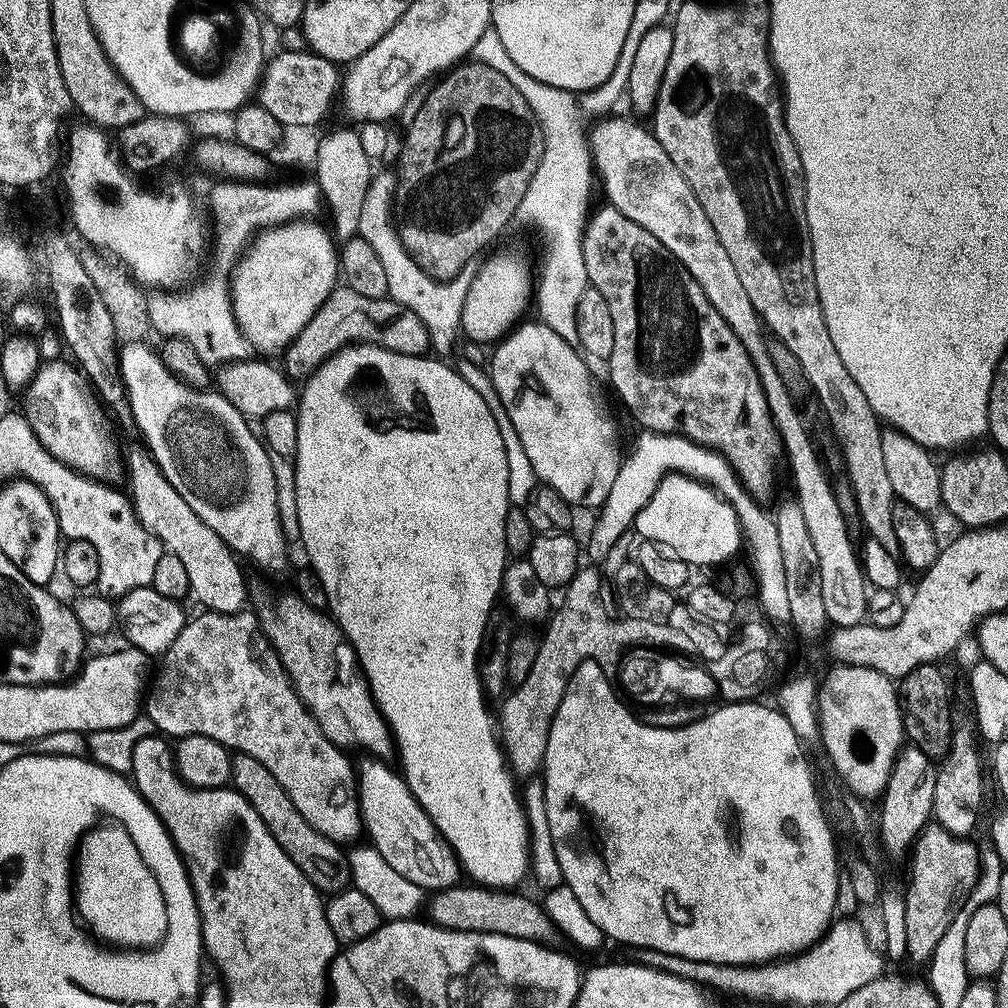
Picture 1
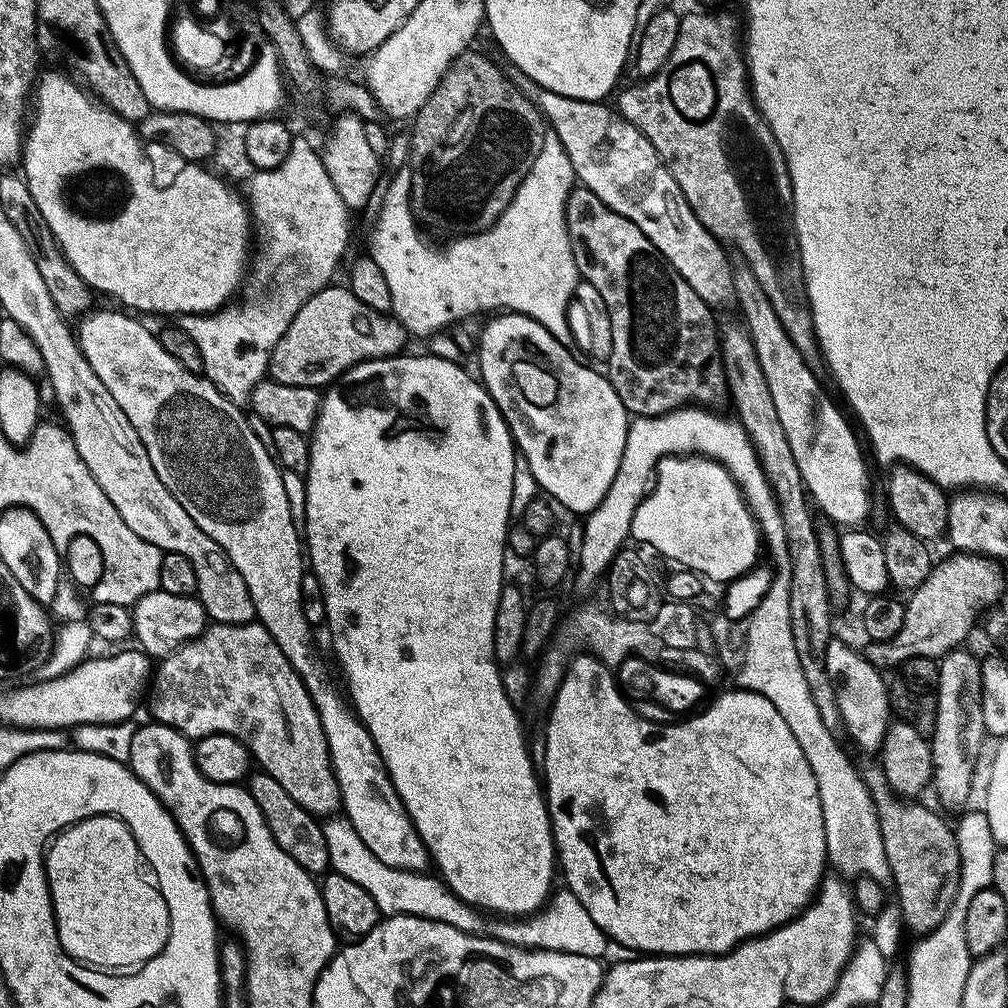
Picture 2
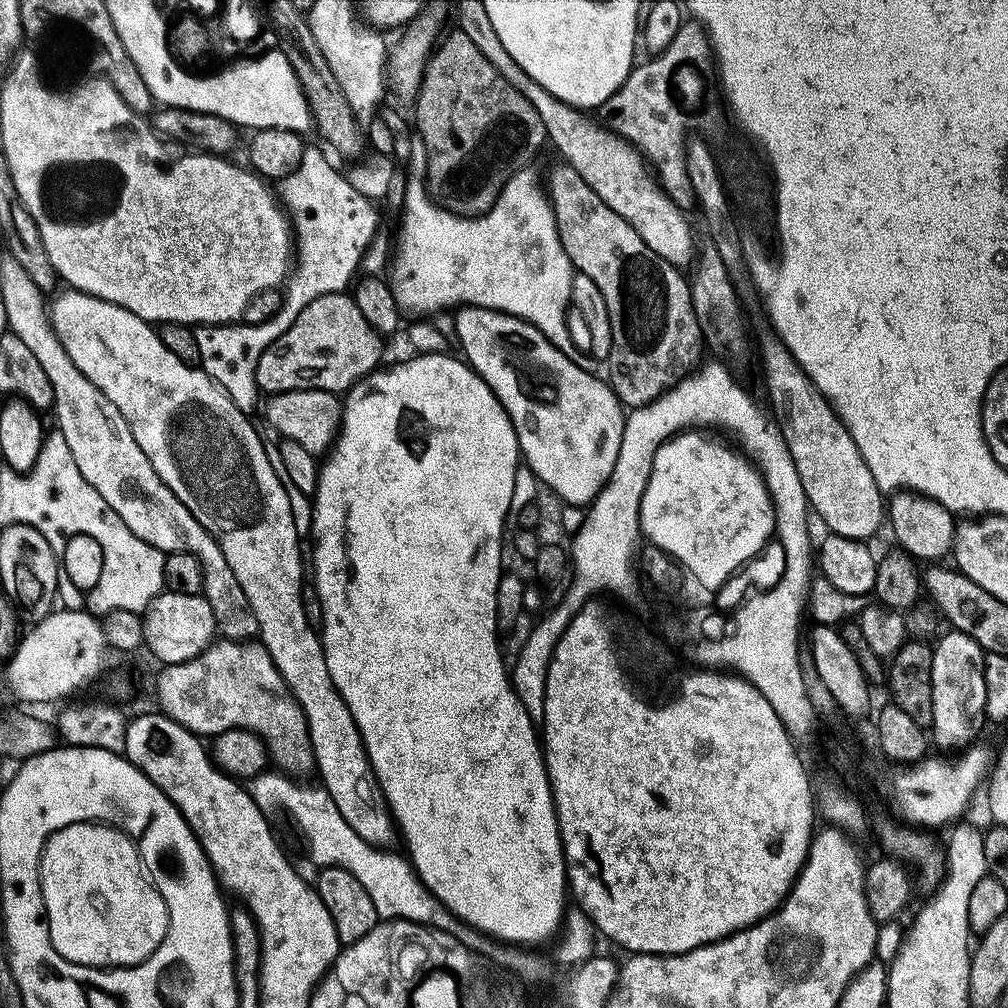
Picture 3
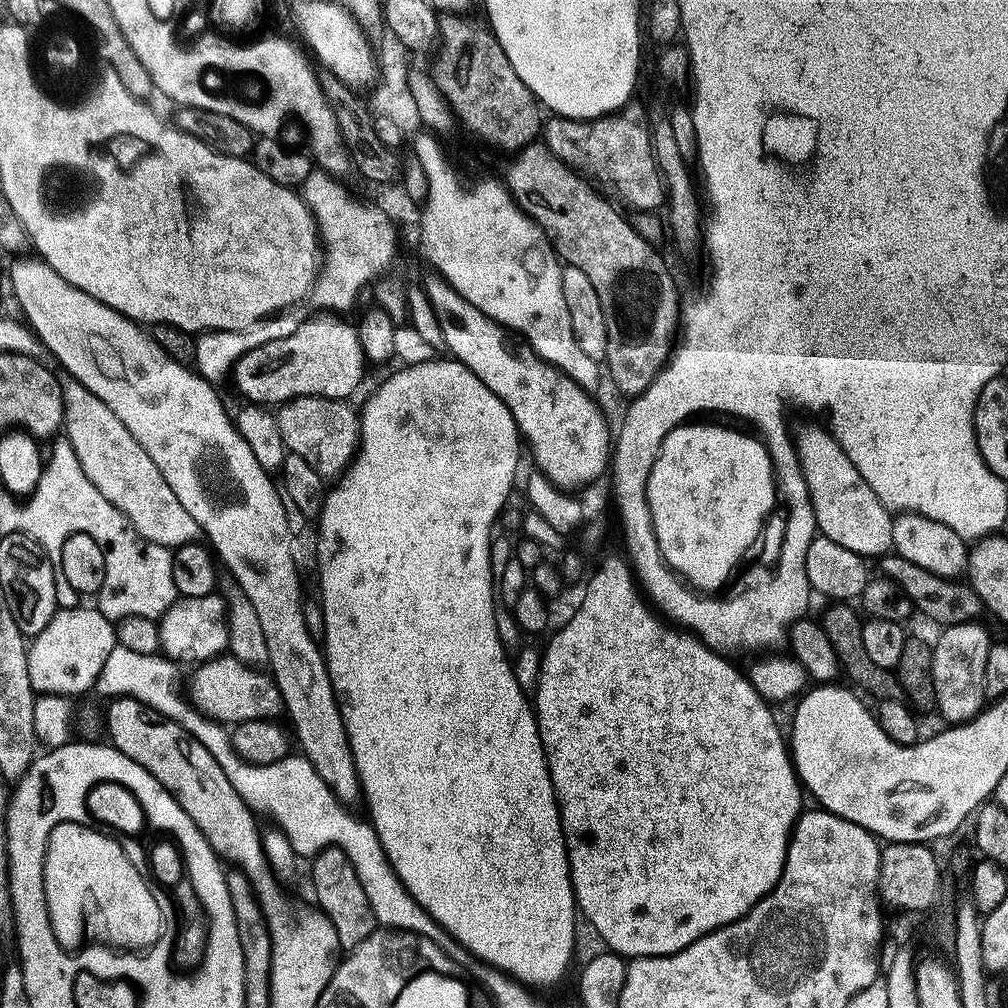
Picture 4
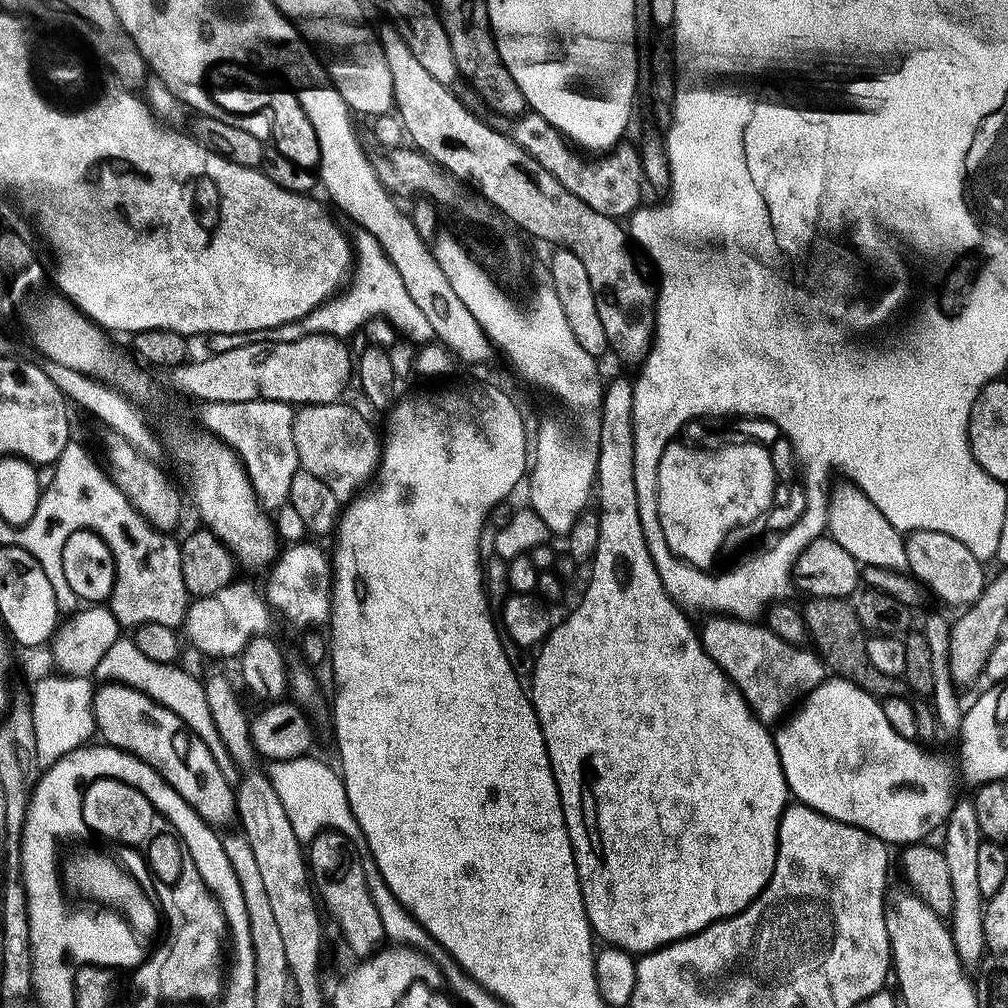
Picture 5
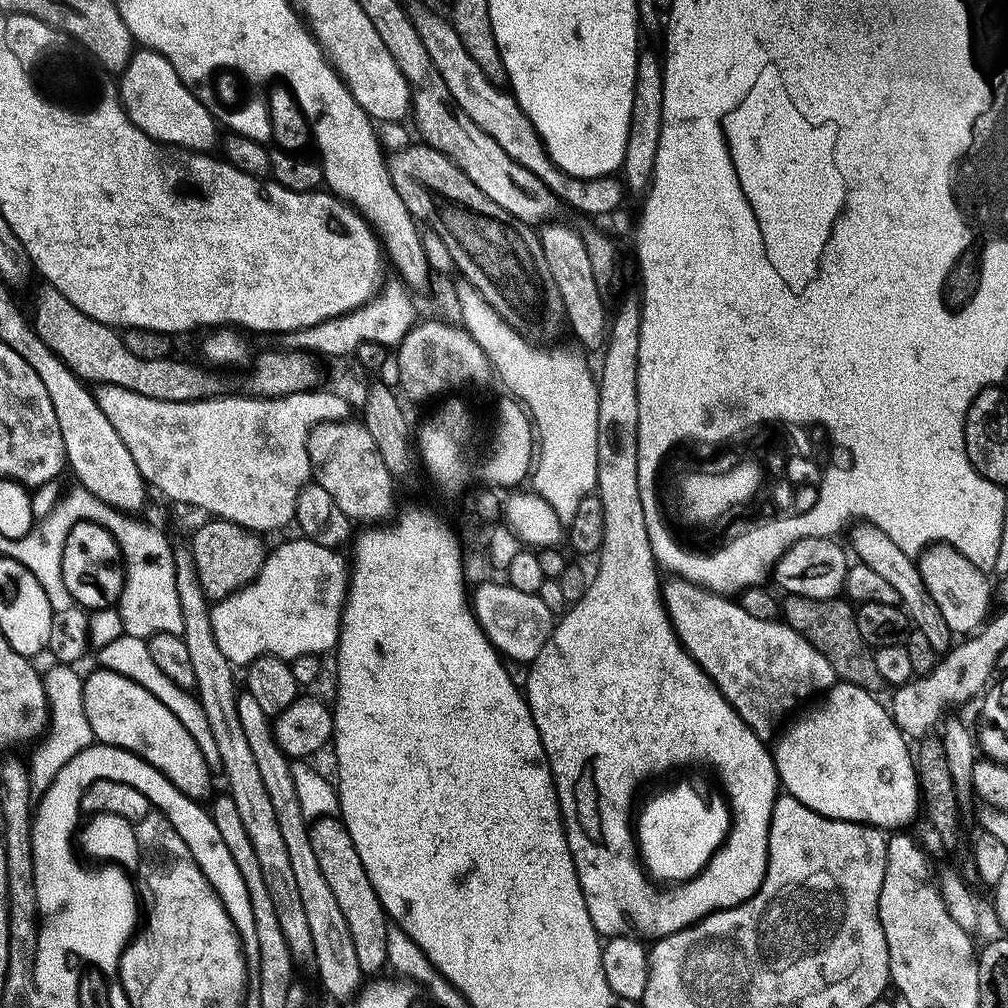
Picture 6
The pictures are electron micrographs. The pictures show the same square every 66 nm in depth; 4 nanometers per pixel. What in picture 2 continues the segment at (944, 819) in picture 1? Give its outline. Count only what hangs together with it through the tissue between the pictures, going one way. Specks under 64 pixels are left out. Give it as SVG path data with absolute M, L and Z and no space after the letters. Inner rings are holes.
M959 648L939 663L938 722L932 735L932 790L948 810L963 811L972 796L976 768L986 744L980 740L980 708L983 706L982 663Z

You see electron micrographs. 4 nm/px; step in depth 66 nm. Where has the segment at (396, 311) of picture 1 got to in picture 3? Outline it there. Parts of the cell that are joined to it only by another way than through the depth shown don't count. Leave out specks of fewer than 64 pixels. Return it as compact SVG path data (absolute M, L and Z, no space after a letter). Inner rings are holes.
M351 295L323 296L310 302L292 329L262 354L256 381L261 393L269 397L298 390L347 394L381 367L380 344L382 337L362 318L362 310Z

